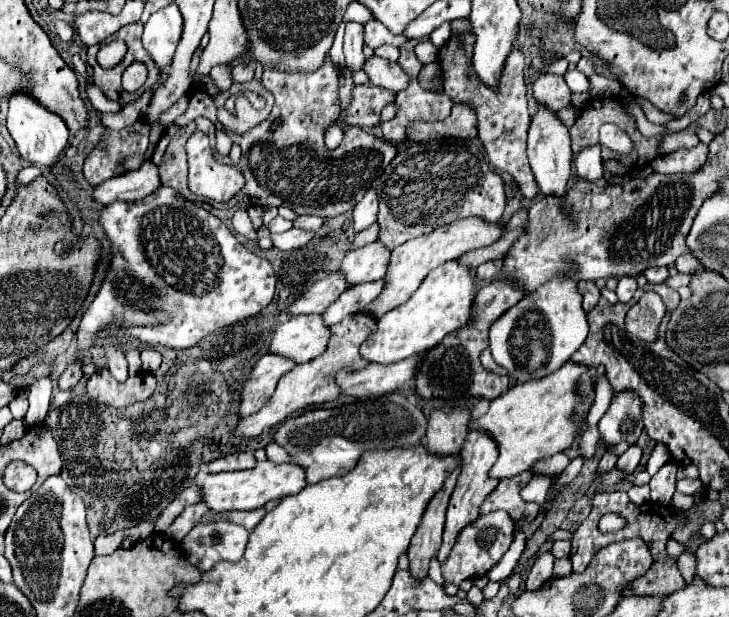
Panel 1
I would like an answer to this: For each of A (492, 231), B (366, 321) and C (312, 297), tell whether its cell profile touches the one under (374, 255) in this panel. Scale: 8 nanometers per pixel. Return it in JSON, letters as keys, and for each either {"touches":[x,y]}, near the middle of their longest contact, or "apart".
{"A":{"touches":[388,264]},"B":"apart","C":{"touches":[345,277]}}

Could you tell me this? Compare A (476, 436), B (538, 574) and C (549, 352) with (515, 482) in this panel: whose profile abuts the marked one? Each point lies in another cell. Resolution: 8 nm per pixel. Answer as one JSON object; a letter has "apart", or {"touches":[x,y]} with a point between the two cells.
{"A":{"touches":[487,495]},"B":"apart","C":"apart"}

